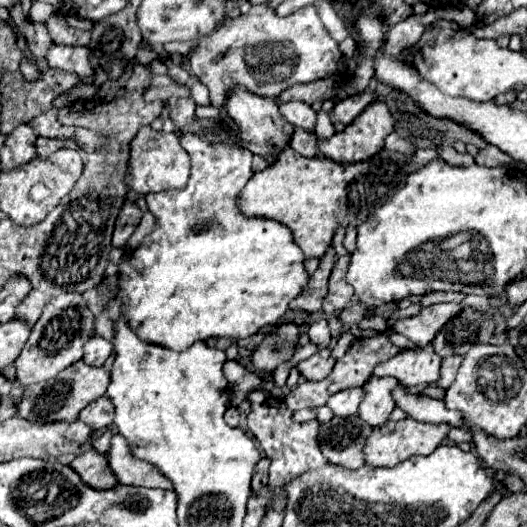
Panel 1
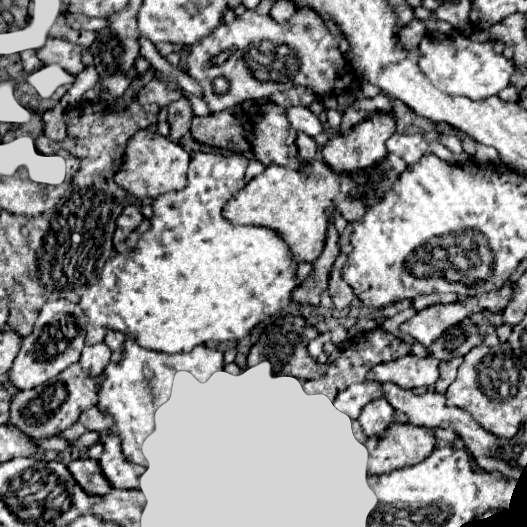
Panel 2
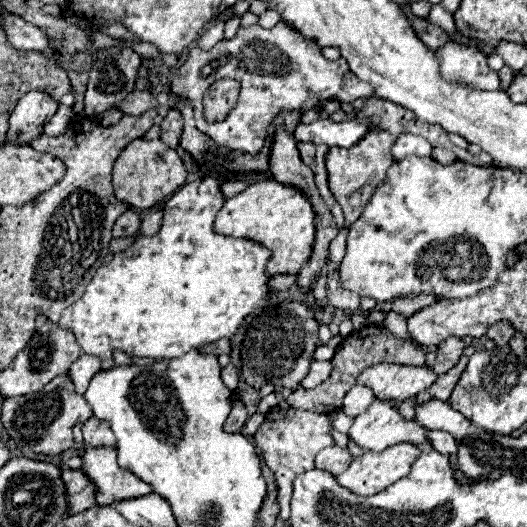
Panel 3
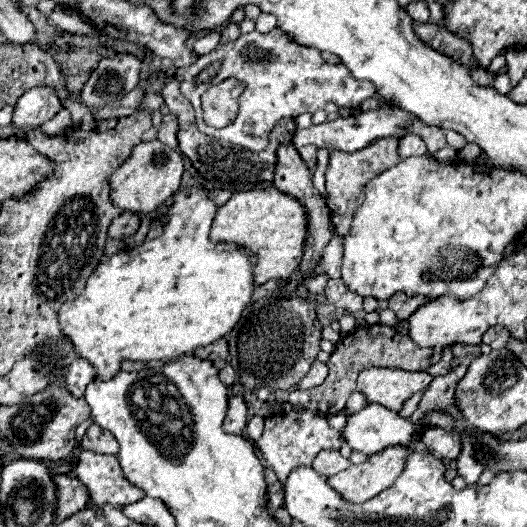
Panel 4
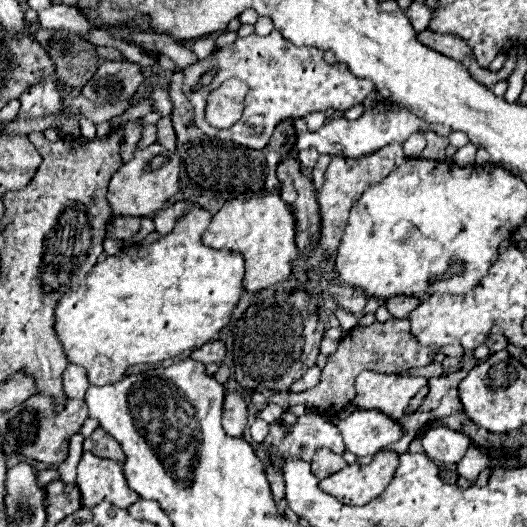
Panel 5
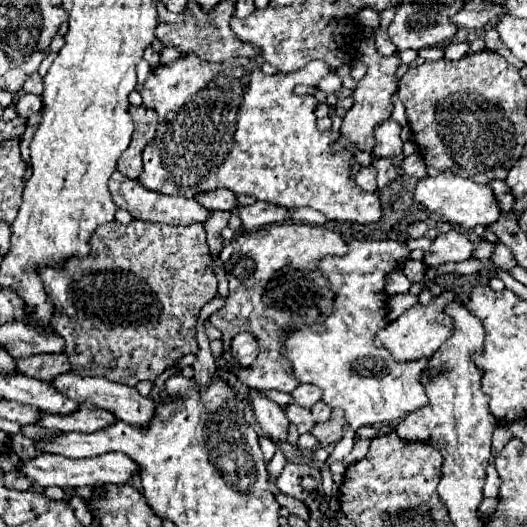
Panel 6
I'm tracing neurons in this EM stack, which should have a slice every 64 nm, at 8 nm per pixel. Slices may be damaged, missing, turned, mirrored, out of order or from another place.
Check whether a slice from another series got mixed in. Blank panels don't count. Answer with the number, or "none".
6

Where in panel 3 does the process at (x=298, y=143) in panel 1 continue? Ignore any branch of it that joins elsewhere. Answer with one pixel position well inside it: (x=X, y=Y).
(x=307, y=150)

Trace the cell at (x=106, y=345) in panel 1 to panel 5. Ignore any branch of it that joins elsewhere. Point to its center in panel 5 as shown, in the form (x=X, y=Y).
(x=75, y=380)

